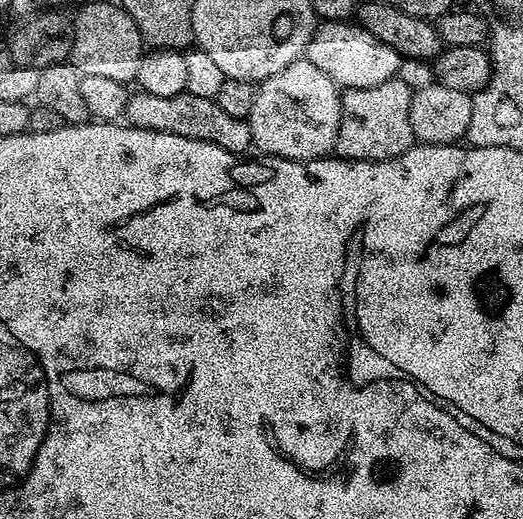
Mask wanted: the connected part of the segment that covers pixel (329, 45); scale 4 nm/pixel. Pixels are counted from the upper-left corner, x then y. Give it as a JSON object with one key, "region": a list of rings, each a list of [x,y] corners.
{"region":[[[323,21],[316,26],[305,52],[305,58],[325,77],[335,82],[336,87],[346,89],[369,89],[385,81],[396,78],[399,74],[401,56],[385,41],[373,37],[363,27],[351,21]]]}

